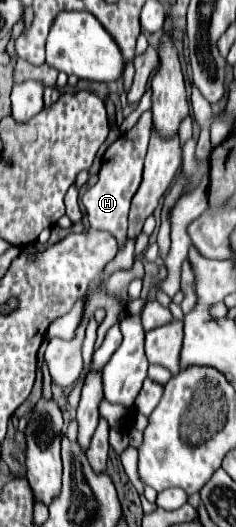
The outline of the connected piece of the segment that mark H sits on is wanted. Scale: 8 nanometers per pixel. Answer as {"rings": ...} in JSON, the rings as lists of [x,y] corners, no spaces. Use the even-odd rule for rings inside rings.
{"rings":[[[144,112],[132,130],[128,130],[112,146],[108,146],[108,150],[102,156],[98,182],[92,188],[88,188],[86,194],[82,196],[82,204],[86,208],[90,226],[94,230],[106,230],[114,234],[114,238],[118,240],[118,246],[124,246],[128,238],[126,230],[128,230],[130,200],[136,194],[142,180],[142,164],[144,164],[144,156],[150,142],[150,132],[152,132],[152,112]]]}

